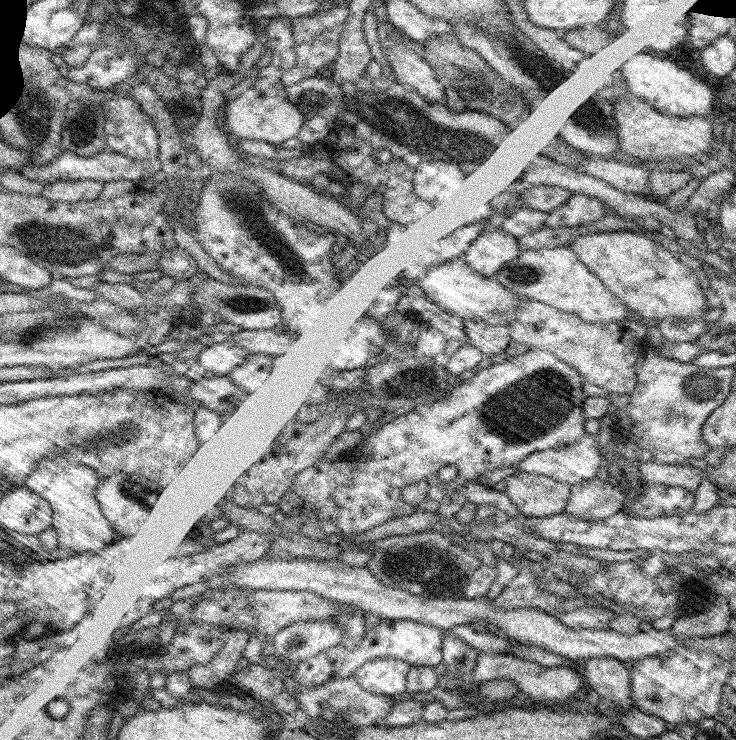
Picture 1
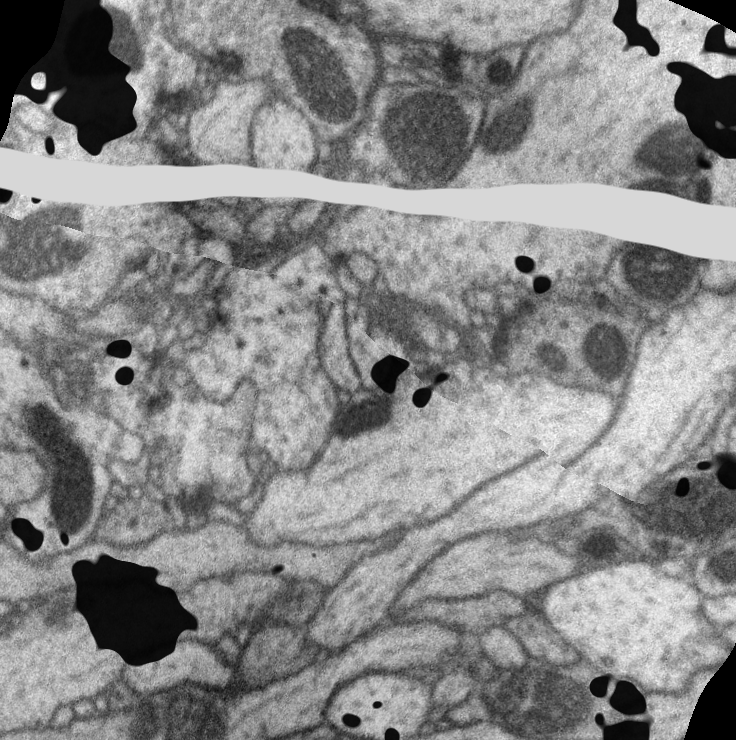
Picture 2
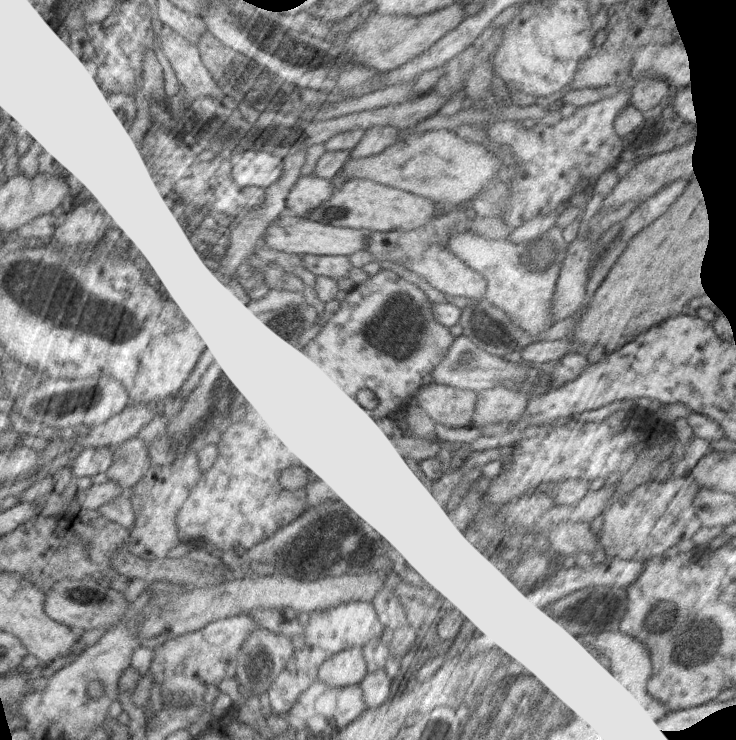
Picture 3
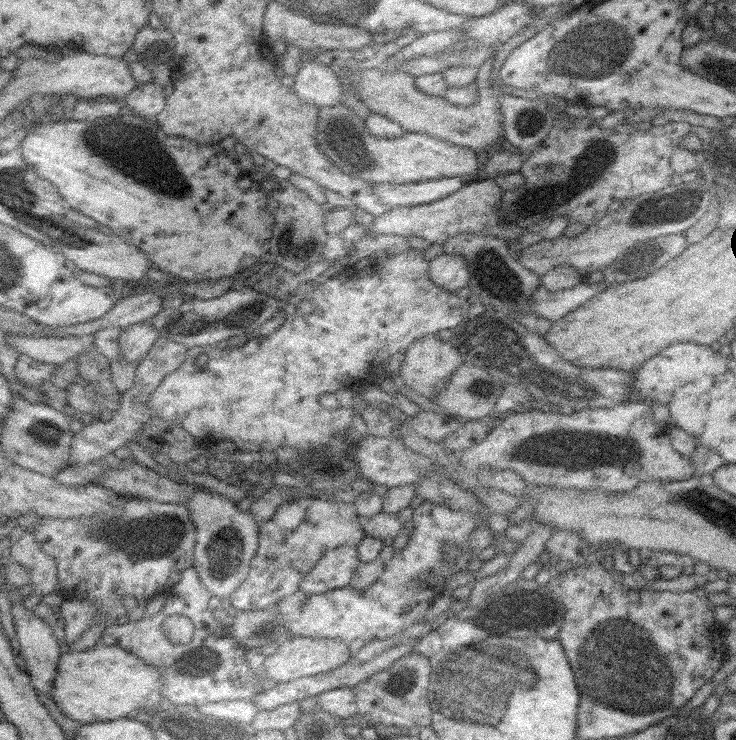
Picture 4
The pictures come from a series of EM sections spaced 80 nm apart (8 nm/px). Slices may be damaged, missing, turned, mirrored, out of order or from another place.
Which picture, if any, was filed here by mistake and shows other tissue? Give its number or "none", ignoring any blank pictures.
2

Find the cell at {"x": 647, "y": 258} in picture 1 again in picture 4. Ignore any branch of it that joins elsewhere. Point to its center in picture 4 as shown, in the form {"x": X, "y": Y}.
{"x": 395, "y": 95}

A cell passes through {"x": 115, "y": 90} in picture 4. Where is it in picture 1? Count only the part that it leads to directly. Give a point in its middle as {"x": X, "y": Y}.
{"x": 262, "y": 113}

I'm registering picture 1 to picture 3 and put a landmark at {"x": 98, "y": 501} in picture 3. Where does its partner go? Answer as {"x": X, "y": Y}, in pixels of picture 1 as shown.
{"x": 192, "y": 395}

